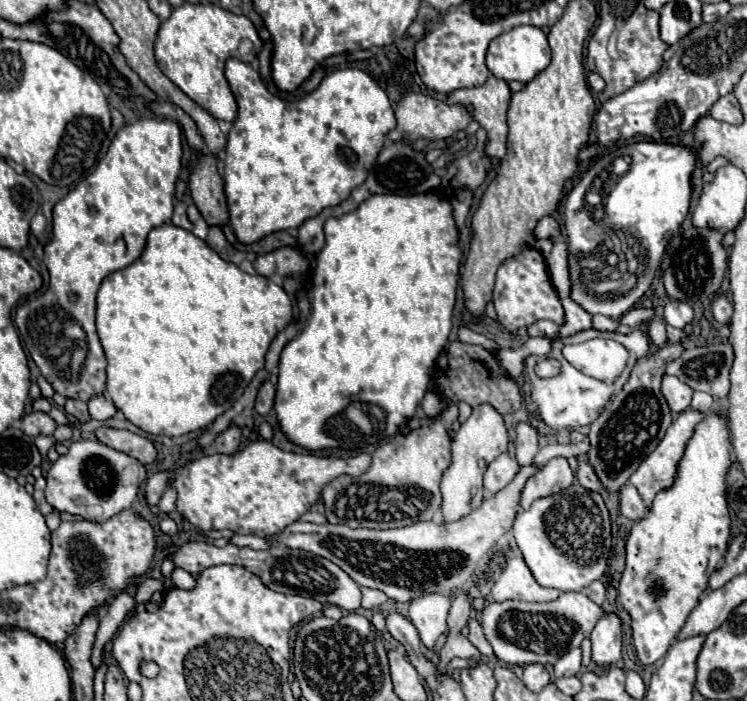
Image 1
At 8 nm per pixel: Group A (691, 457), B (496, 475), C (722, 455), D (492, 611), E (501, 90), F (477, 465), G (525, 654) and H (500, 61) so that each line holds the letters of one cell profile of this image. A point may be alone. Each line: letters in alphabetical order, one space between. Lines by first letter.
A C
B
D G
E
F
H

